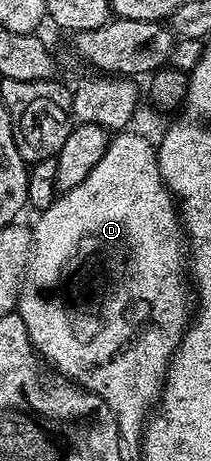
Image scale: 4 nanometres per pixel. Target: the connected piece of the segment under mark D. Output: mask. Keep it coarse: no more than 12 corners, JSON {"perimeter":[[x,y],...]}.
{"perimeter":[[123,130],[33,224],[17,315],[123,430],[193,320],[159,153]]}

